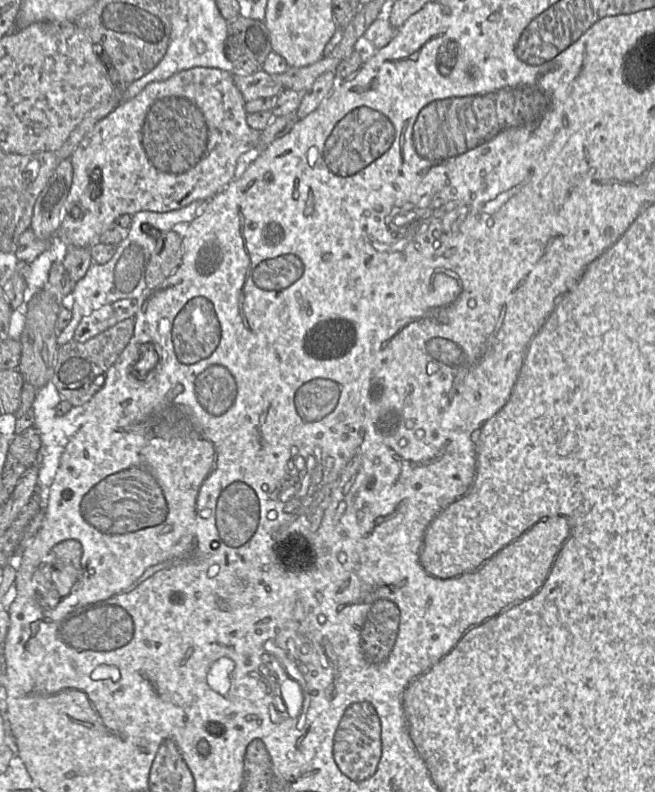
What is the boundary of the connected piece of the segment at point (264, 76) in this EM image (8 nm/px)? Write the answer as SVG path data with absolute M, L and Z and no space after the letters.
M262 69L251 75L233 75L233 81L246 103L276 97L283 90L277 75L270 75Z

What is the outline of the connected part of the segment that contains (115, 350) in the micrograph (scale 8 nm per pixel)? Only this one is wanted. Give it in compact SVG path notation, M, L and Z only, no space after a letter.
M131 317L108 328L86 342L71 340L64 345L60 345L57 351L51 382L57 388L62 400L69 401L73 406L83 406L87 403L104 385L108 369L115 363L122 351L128 345L133 336L134 328L135 319Z

